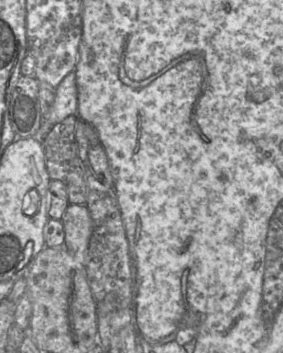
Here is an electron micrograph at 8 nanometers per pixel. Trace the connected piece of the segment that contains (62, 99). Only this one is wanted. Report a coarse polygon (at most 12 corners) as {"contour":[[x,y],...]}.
{"contour":[[75,72],[55,88],[50,111],[42,117],[41,143],[51,128],[77,116]]}

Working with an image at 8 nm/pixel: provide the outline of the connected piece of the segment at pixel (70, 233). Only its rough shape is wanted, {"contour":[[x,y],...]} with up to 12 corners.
{"contour":[[70,204],[61,221],[64,247],[83,265],[93,230],[86,205]]}

